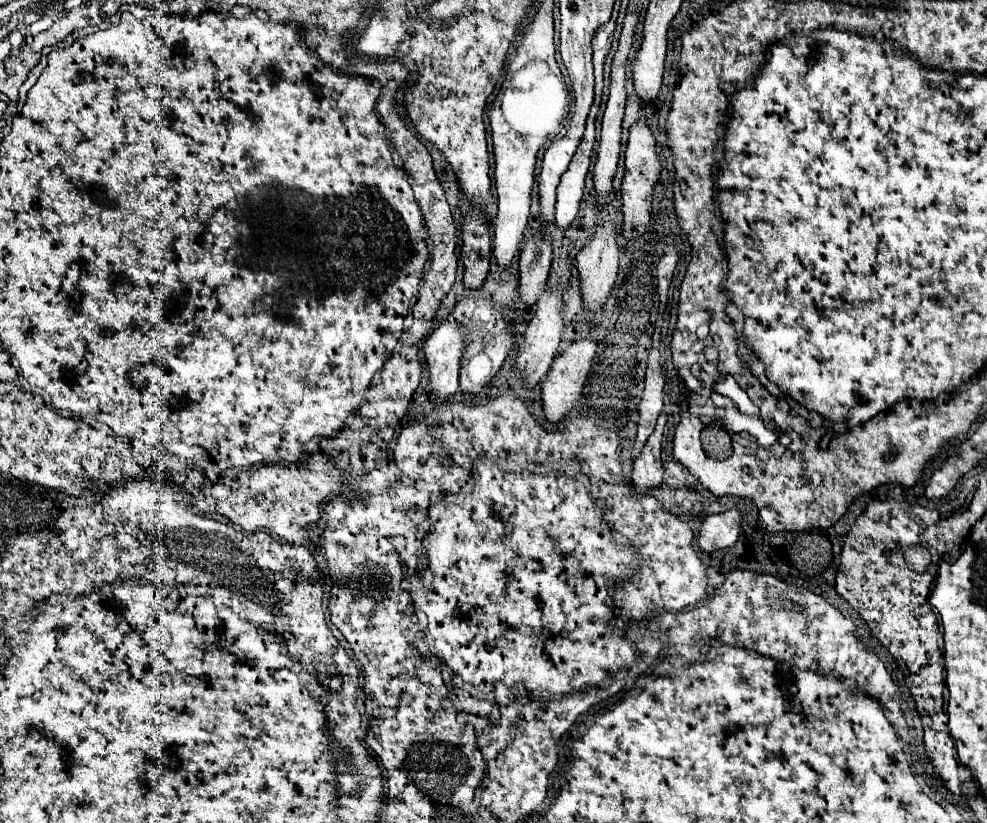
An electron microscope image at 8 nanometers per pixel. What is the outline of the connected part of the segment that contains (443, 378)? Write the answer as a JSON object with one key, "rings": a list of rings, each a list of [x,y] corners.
{"rings":[[[445,319],[425,341],[425,361],[429,367],[431,387],[437,397],[445,399],[459,391],[459,369],[467,343],[467,329],[463,329],[455,319]]]}

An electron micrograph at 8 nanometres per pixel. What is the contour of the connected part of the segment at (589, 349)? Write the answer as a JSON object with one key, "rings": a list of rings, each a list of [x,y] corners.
{"rings":[[[589,335],[589,337],[585,337],[585,339],[577,341],[577,343],[571,343],[561,355],[555,357],[547,377],[541,381],[543,413],[545,413],[545,417],[549,421],[553,421],[553,423],[561,421],[573,409],[573,405],[579,403],[579,397],[583,393],[583,383],[587,379],[587,373],[589,373],[595,351],[597,351],[597,341]]]}

